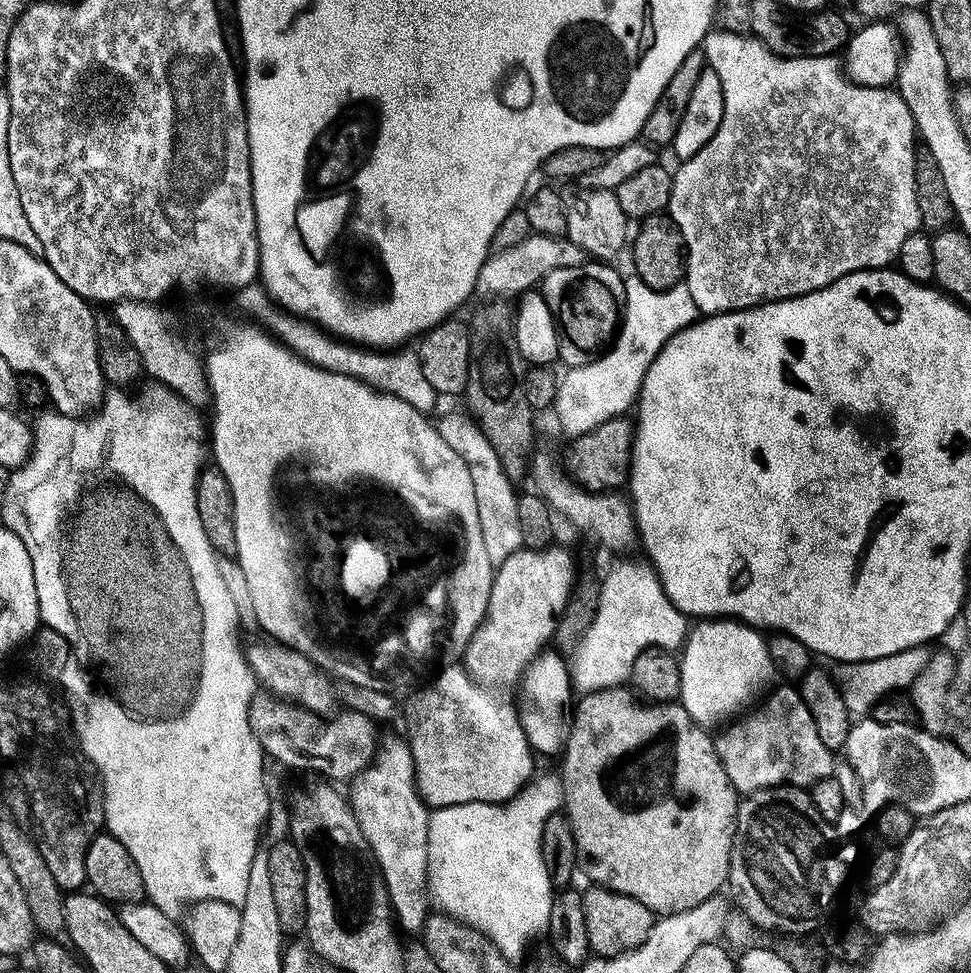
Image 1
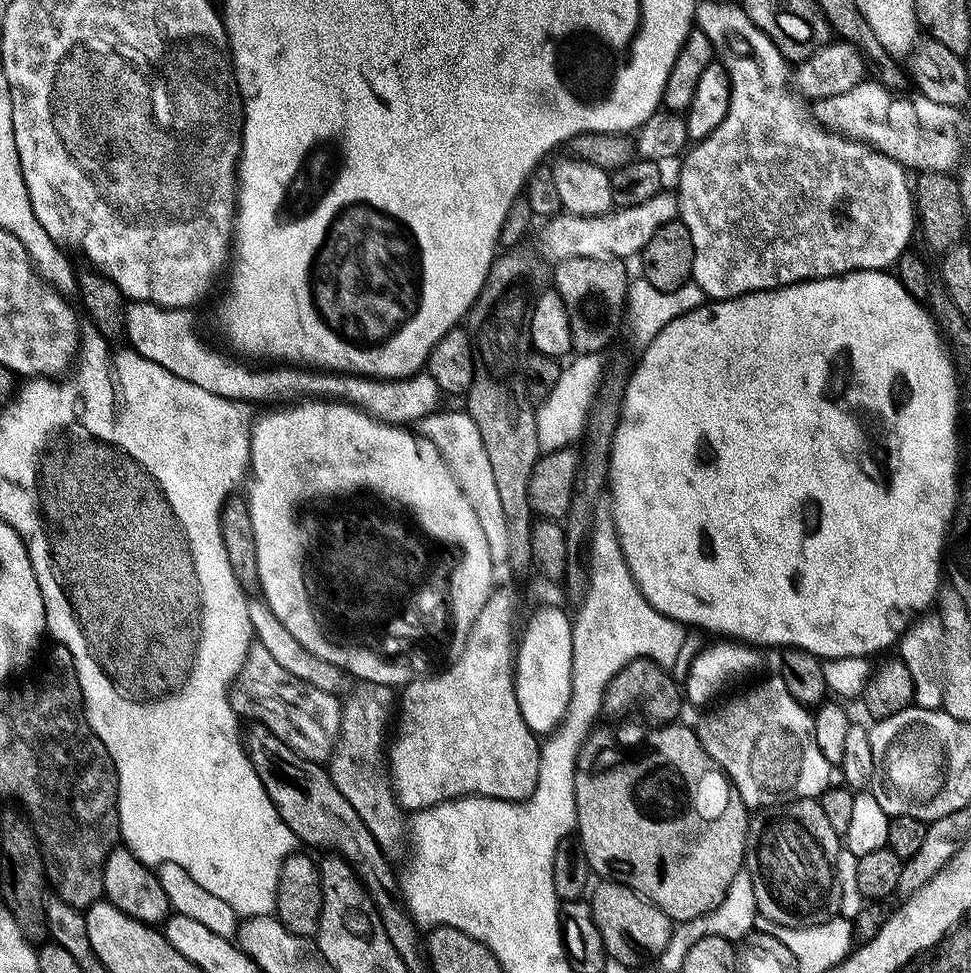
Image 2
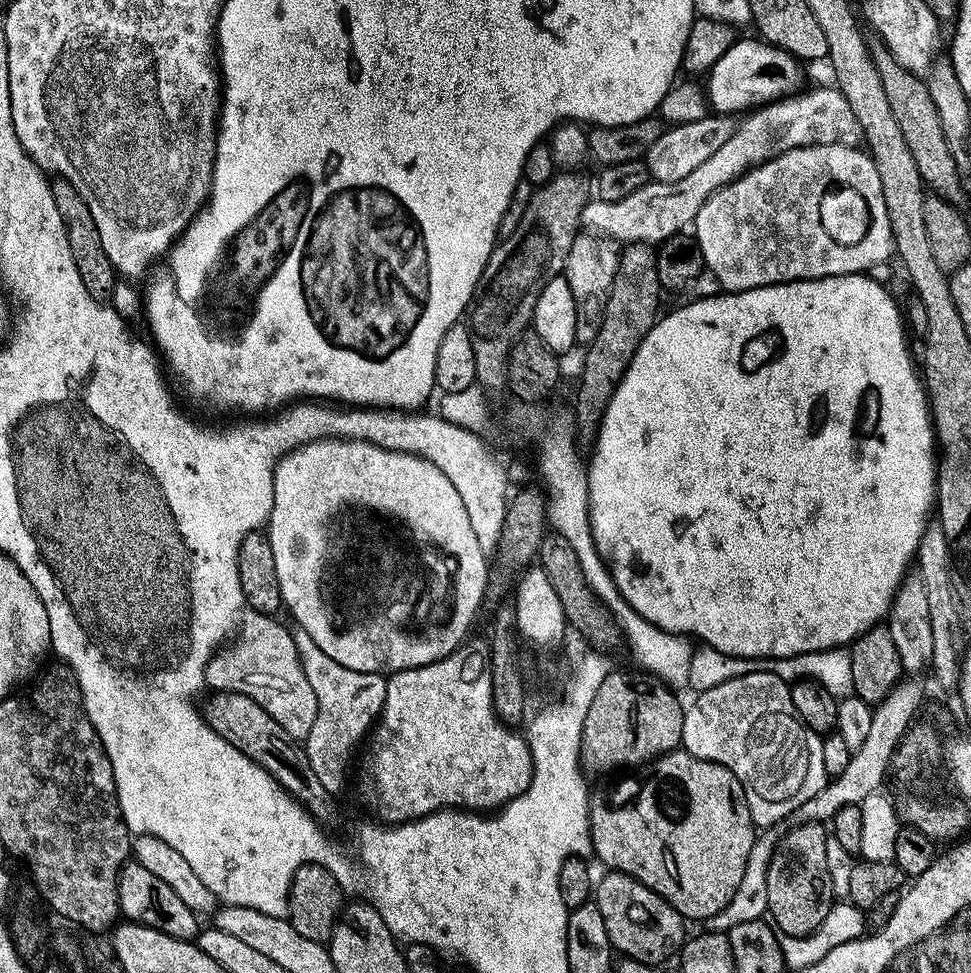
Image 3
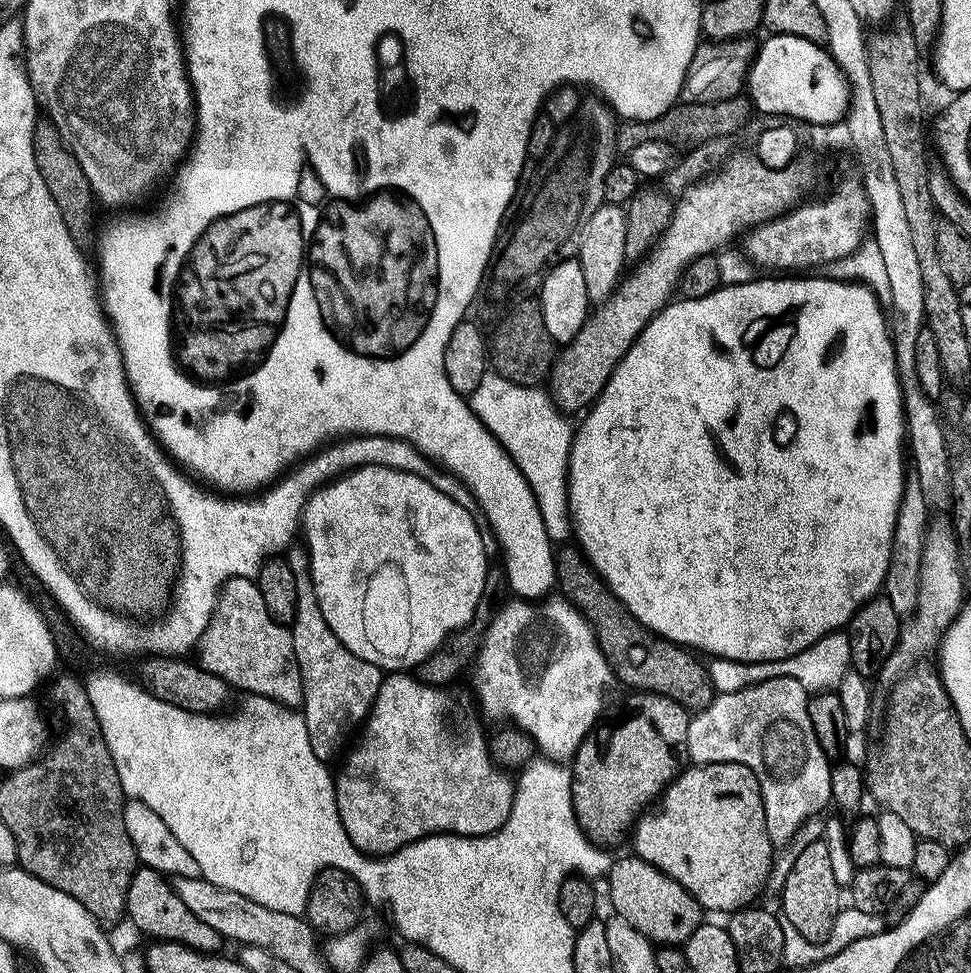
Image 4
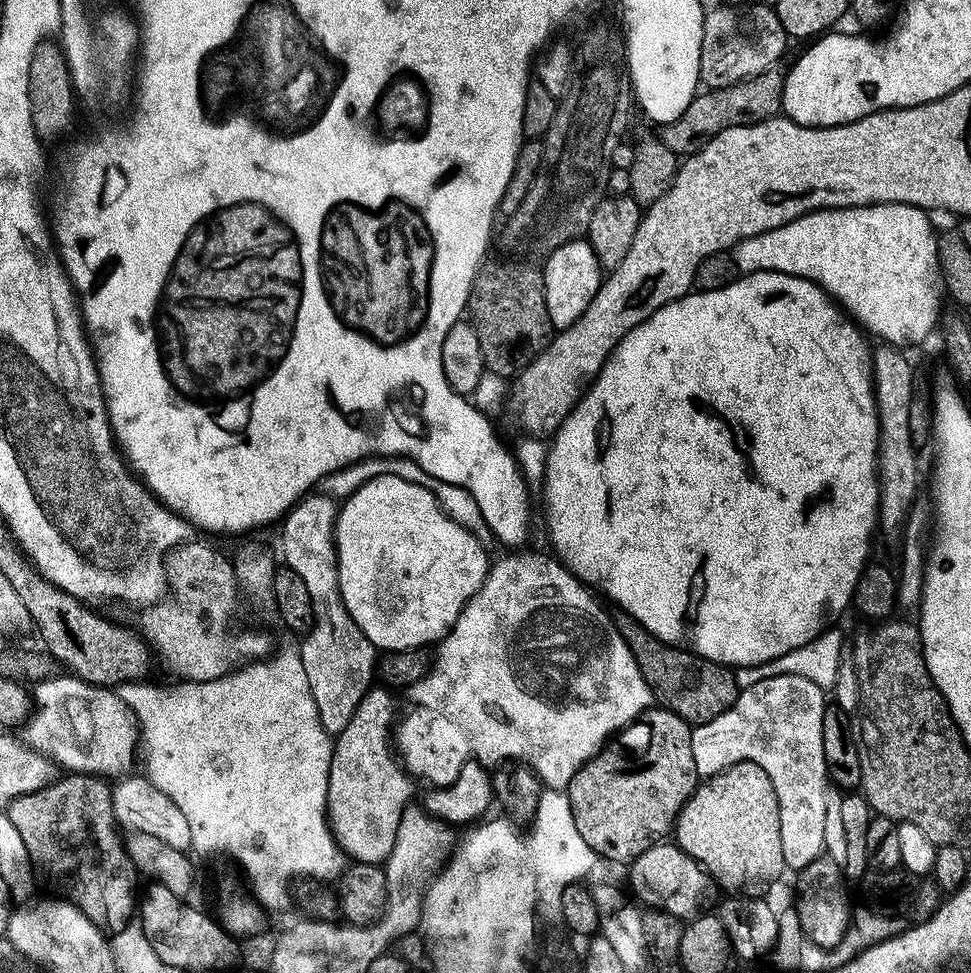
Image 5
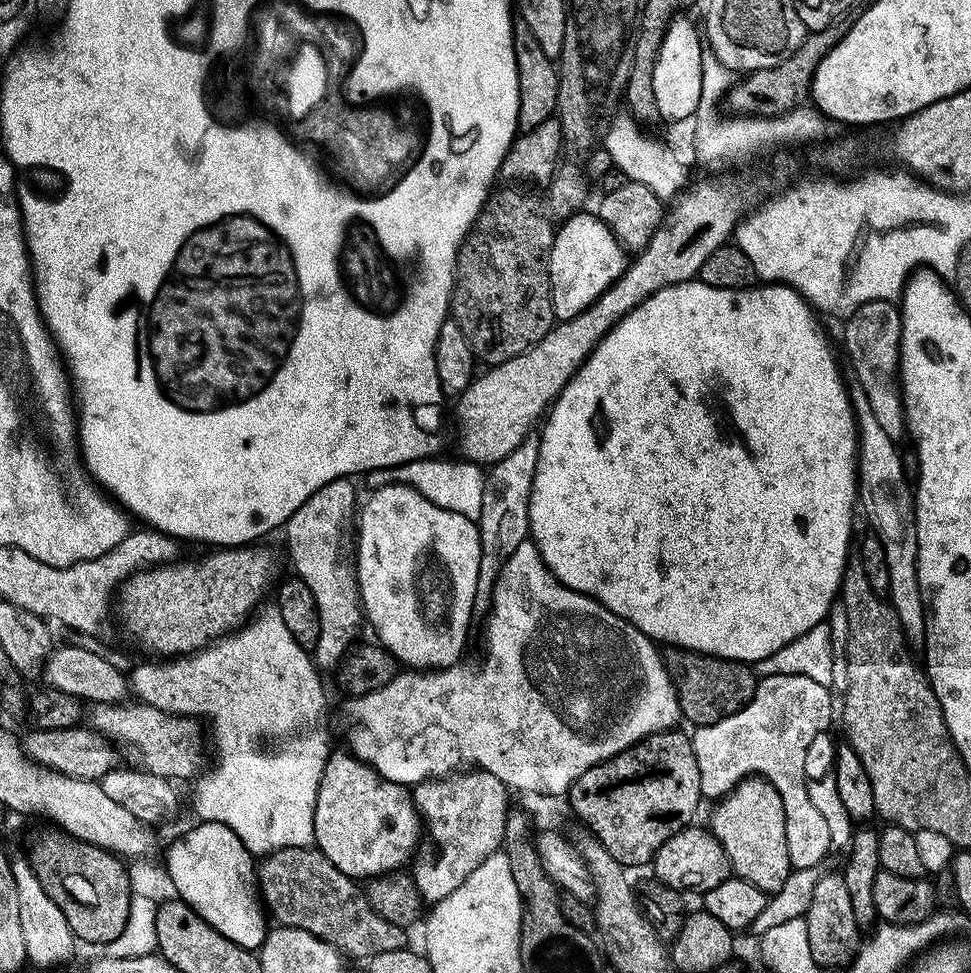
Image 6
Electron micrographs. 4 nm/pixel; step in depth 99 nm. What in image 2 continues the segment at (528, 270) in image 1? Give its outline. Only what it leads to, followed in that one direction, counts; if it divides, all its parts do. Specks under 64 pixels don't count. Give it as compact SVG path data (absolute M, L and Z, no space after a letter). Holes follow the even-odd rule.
M668 190L654 194L638 206L616 208L600 216L575 216L557 214L543 221L544 229L536 238L538 248L551 262L569 260L570 258L613 258L635 257L654 238L654 234L663 224L677 219L678 200Z

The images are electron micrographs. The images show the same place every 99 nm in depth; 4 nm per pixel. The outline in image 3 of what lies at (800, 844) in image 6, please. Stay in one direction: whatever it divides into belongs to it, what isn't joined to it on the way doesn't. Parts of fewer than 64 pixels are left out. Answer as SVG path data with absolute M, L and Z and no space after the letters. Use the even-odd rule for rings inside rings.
M747 672L730 682L722 682L711 690L695 693L696 701L684 709L682 722L683 751L703 760L726 766L738 778L750 806L752 823L757 829L767 830L782 820L787 820L792 811L814 798L823 790L826 777L822 766L821 733L807 728L794 710L789 681L778 678L773 672Z

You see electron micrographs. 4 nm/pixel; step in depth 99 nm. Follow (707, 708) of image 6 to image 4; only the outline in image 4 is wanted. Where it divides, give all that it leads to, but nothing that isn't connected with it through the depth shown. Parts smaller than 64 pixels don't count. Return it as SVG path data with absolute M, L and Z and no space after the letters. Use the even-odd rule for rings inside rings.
M571 547L557 551L556 584L559 593L588 619L615 679L635 691L662 694L689 712L708 706L714 693L703 663L700 664L698 658L681 645L664 640L642 627L596 574L583 553L577 547Z

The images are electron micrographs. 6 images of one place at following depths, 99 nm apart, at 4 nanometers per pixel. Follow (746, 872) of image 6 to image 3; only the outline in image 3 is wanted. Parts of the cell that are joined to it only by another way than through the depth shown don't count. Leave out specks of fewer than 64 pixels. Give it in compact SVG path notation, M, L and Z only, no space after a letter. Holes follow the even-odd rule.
M683 750L668 752L664 756L659 756L647 765L640 774L641 776L637 780L618 781L613 786L608 801L605 804L598 805L597 808L595 805L591 809L592 852L605 864L603 866L605 869L630 874L635 880L642 882L650 890L654 890L654 894L666 898L666 902L670 902L670 906L674 906L674 910L678 910L678 914L684 917L685 921L702 920L702 922L708 922L712 916L718 915L734 898L734 892L738 890L739 883L742 882L742 876L746 871L747 859L751 857L751 848L755 846L757 841L758 829L752 823L750 806L746 802L744 788L738 782L736 775L726 766L703 760Z

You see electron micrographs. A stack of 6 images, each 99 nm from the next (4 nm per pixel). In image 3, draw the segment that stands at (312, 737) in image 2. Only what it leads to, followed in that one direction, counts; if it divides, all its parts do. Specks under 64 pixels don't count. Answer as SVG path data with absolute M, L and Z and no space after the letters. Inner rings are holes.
M245 611L234 639L217 651L204 671L204 683L215 692L237 692L254 698L254 702L258 702L258 706L262 706L262 710L266 710L266 714L270 714L270 718L274 718L274 722L278 722L282 730L286 730L286 734L290 734L293 740L300 742L310 734L314 718L318 718L318 698L314 698L314 689L302 670L302 662L292 632L284 629L278 621L276 616Z

